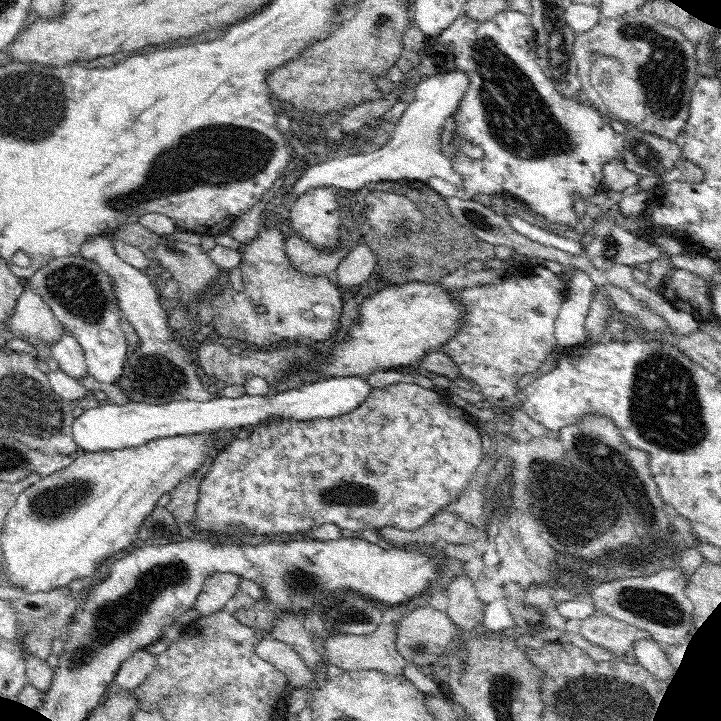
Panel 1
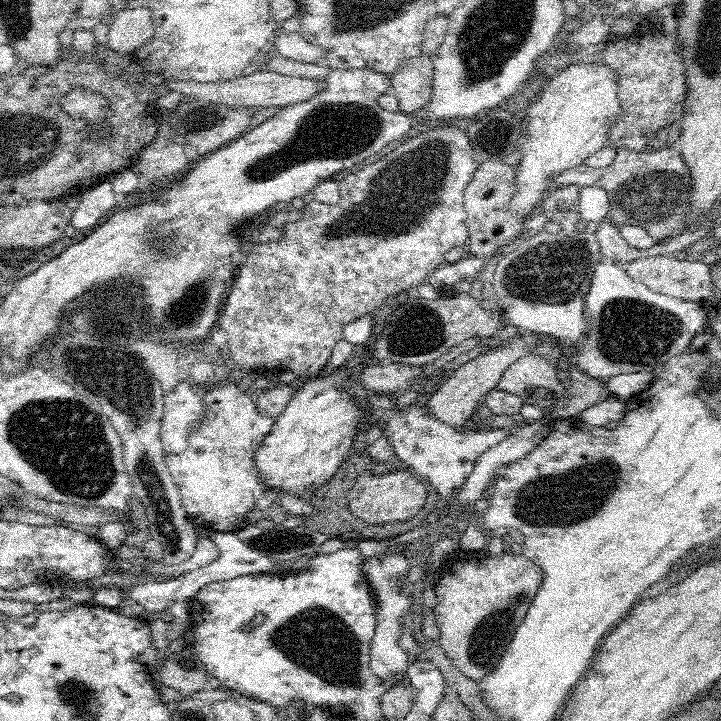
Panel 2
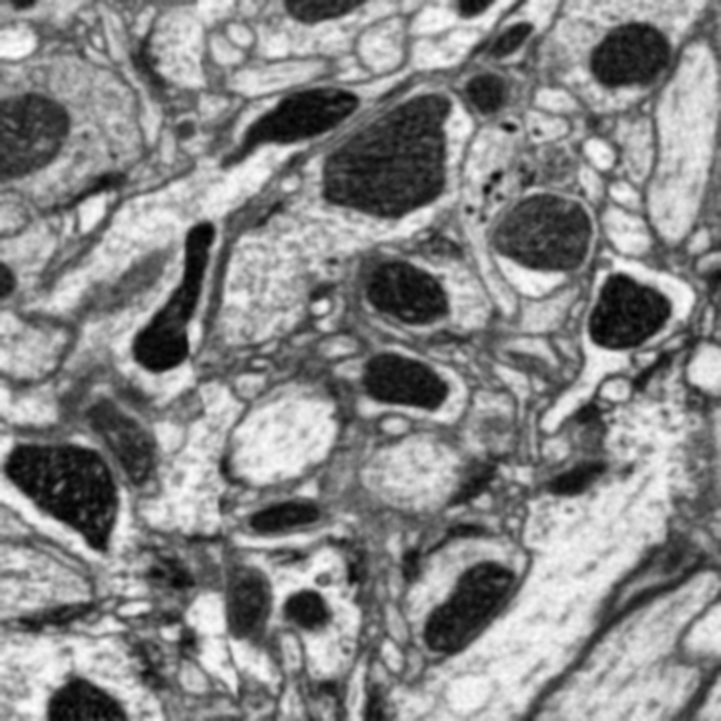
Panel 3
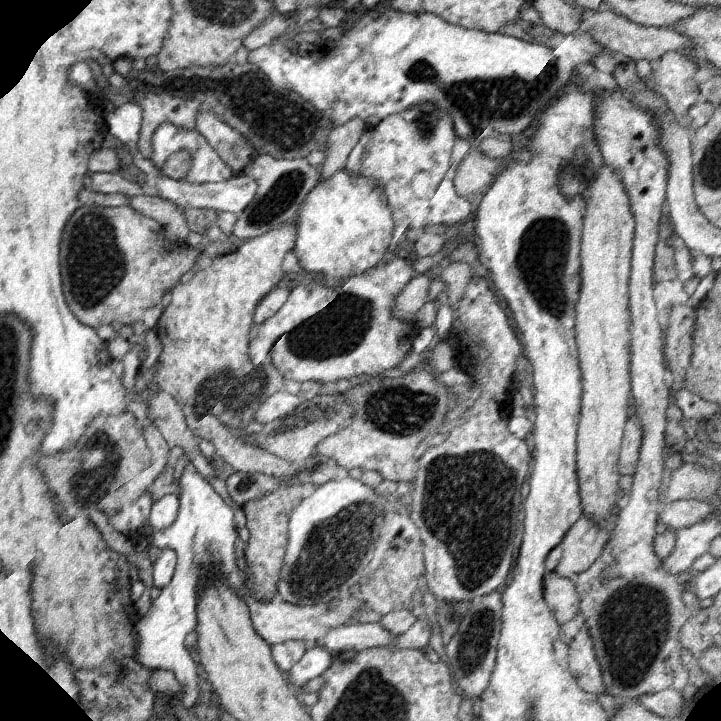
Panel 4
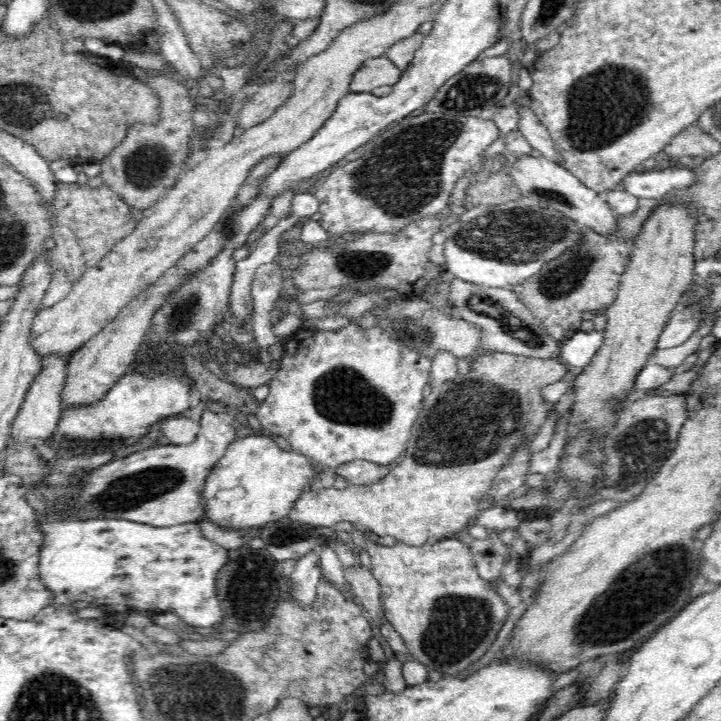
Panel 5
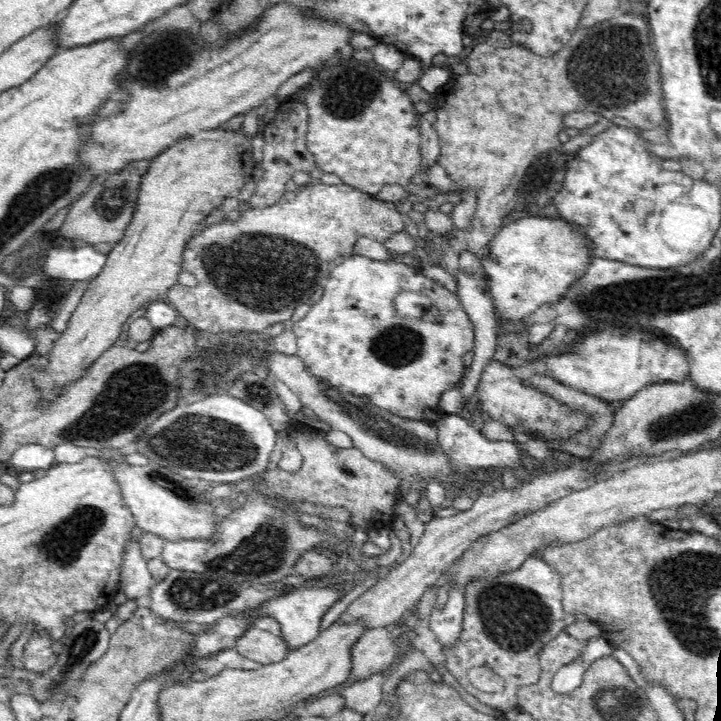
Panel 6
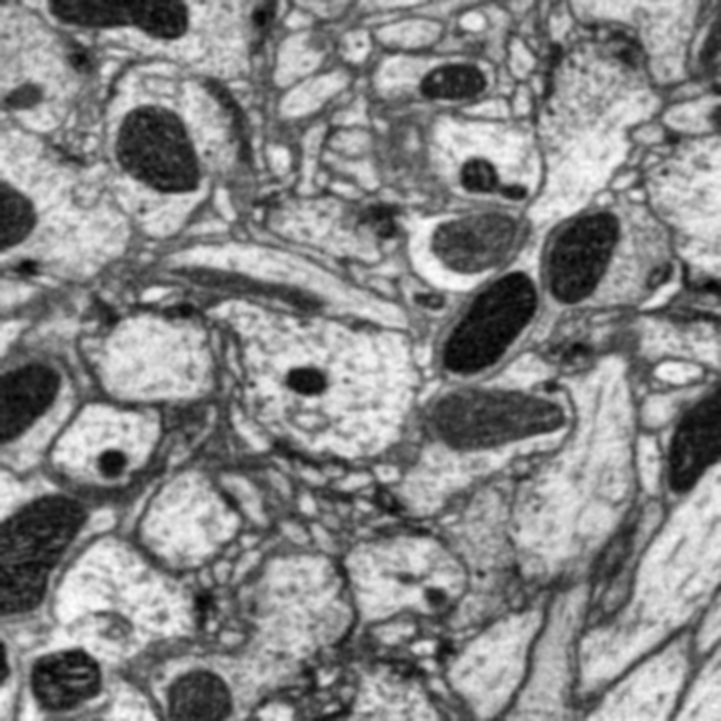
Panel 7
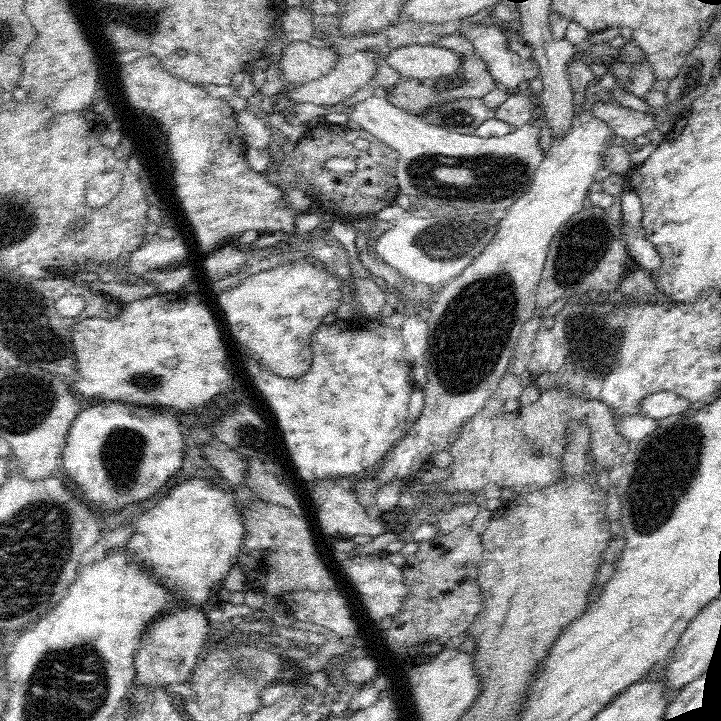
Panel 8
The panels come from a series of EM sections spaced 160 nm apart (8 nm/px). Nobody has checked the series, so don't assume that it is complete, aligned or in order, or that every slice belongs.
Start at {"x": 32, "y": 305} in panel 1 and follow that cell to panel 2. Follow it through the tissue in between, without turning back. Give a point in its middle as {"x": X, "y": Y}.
{"x": 688, "y": 280}

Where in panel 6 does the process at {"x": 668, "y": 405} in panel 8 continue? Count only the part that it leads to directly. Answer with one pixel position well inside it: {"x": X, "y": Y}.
{"x": 83, "y": 263}

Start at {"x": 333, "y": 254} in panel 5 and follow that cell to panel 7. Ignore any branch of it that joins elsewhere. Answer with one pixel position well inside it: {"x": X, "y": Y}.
{"x": 326, "y": 223}

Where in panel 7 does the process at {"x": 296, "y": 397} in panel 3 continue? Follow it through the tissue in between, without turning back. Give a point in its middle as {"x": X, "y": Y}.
{"x": 187, "y": 524}

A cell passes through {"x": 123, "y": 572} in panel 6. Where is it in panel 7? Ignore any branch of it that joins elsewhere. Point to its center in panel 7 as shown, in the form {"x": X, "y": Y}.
{"x": 522, "y": 62}

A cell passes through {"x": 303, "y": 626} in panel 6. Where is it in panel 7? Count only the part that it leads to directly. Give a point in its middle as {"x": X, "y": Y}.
{"x": 355, "y": 47}

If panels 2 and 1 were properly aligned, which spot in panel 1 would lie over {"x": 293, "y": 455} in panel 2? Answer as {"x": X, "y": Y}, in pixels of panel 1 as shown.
{"x": 455, "y": 309}

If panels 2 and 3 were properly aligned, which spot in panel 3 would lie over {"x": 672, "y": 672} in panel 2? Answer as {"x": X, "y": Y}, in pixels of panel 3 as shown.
{"x": 675, "y": 660}

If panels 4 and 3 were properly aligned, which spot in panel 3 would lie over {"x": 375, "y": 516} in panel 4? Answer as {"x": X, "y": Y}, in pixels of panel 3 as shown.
{"x": 477, "y": 221}

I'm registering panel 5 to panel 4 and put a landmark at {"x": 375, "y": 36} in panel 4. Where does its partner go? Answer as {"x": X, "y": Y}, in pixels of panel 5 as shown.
{"x": 102, "y": 576}

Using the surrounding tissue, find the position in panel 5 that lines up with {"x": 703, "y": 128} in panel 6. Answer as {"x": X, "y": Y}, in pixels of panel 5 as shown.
{"x": 69, "y": 660}

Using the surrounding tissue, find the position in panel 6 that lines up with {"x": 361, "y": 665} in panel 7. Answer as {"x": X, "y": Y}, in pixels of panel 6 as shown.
{"x": 448, "y": 61}

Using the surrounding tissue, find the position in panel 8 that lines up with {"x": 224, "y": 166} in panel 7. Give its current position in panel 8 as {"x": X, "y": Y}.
{"x": 208, "y": 175}

